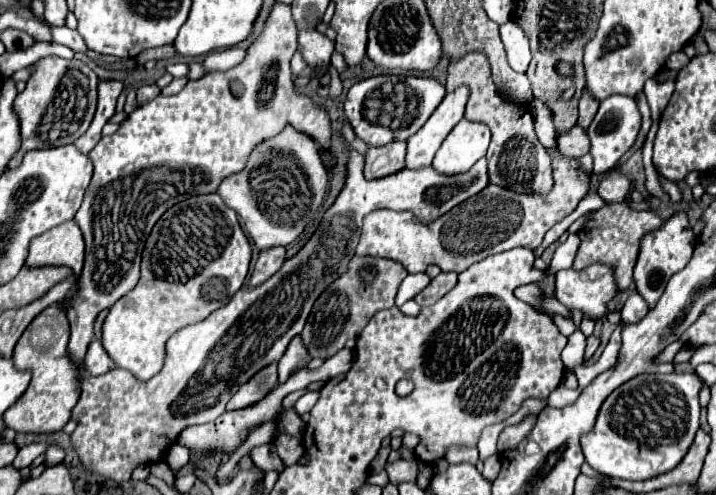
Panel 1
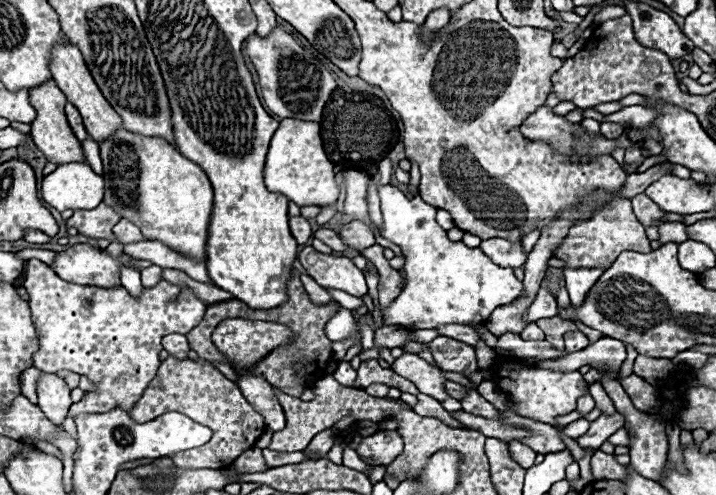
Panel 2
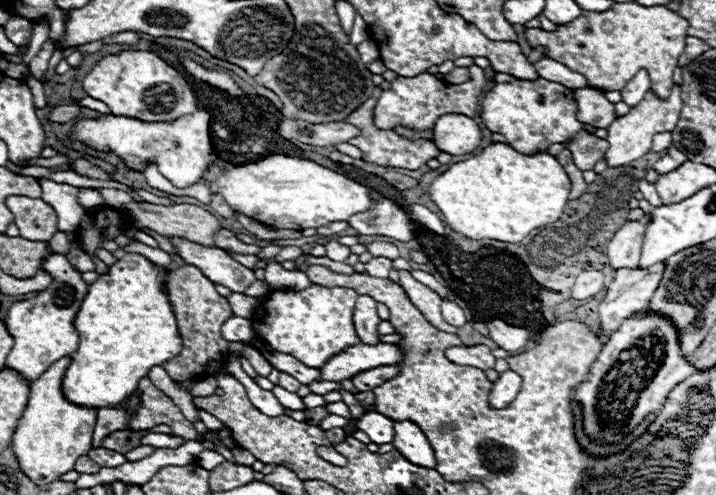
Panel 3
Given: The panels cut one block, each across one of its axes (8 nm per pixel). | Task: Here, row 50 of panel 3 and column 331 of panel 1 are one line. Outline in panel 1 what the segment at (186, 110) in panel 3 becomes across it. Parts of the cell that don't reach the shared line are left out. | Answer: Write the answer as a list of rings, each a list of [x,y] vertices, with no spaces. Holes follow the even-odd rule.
[[[274,4],[270,18],[264,26],[260,38],[248,48],[248,54],[242,64],[226,70],[226,72],[210,72],[196,82],[188,82],[182,92],[174,96],[156,96],[152,102],[138,106],[128,118],[122,122],[120,130],[112,136],[104,136],[96,148],[88,154],[94,162],[94,176],[90,186],[86,188],[84,202],[76,214],[76,224],[80,226],[84,240],[86,240],[86,262],[80,274],[78,286],[72,296],[64,302],[66,314],[70,320],[70,354],[76,360],[84,360],[88,344],[92,342],[94,334],[94,320],[96,316],[110,308],[116,300],[120,300],[126,292],[130,292],[138,284],[140,276],[140,256],[150,236],[154,224],[160,216],[172,208],[174,204],[198,196],[198,194],[212,194],[220,186],[220,180],[244,170],[252,148],[270,140],[284,130],[284,126],[292,126],[298,132],[310,136],[320,148],[330,150],[332,146],[332,124],[330,116],[324,108],[316,106],[312,98],[300,94],[292,86],[292,70],[290,61],[298,50],[298,31],[292,12],[284,4]],[[276,64],[276,74],[268,76],[270,66]],[[172,166],[184,166],[180,176],[174,178]]]

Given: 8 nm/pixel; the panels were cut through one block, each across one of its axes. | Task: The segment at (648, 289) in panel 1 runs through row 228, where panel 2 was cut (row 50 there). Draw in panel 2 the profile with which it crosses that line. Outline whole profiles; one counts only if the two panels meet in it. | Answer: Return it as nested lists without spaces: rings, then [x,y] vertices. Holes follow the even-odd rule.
[[[628,2],[626,10],[632,16],[636,40],[644,48],[660,50],[670,60],[682,58],[694,50],[692,40],[682,34],[678,24],[666,12],[654,10],[642,2]]]

